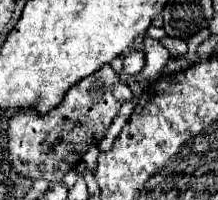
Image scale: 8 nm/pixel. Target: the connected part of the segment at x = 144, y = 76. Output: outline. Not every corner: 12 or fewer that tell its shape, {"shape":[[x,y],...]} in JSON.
{"shape":[[144,39],[146,67],[140,81],[152,83],[170,59],[160,41]]}

